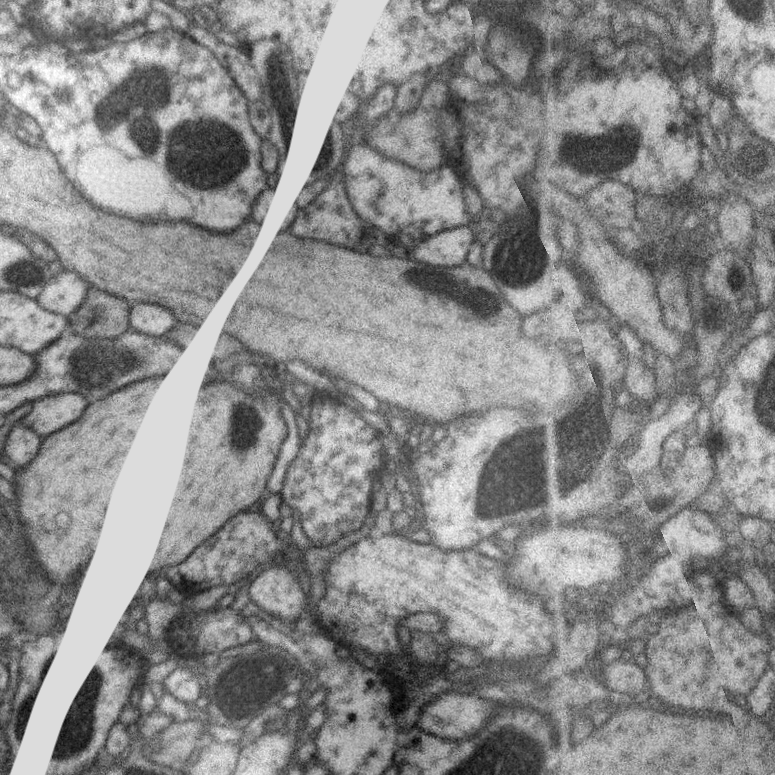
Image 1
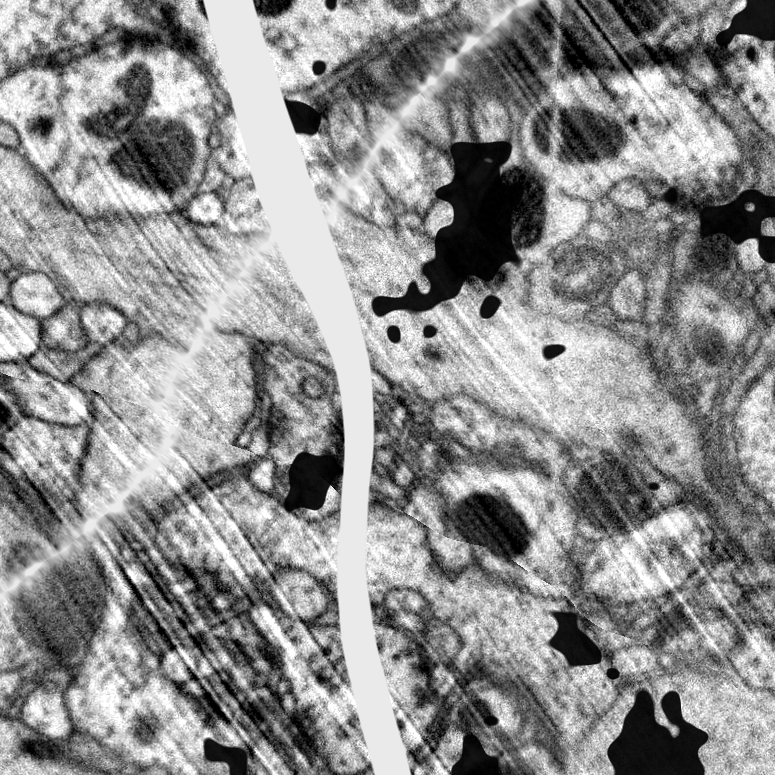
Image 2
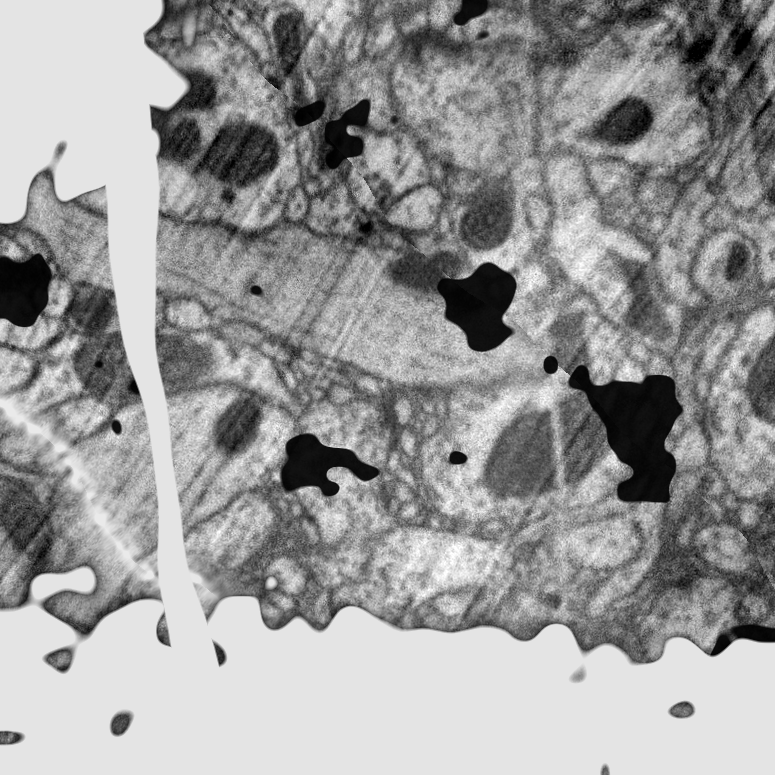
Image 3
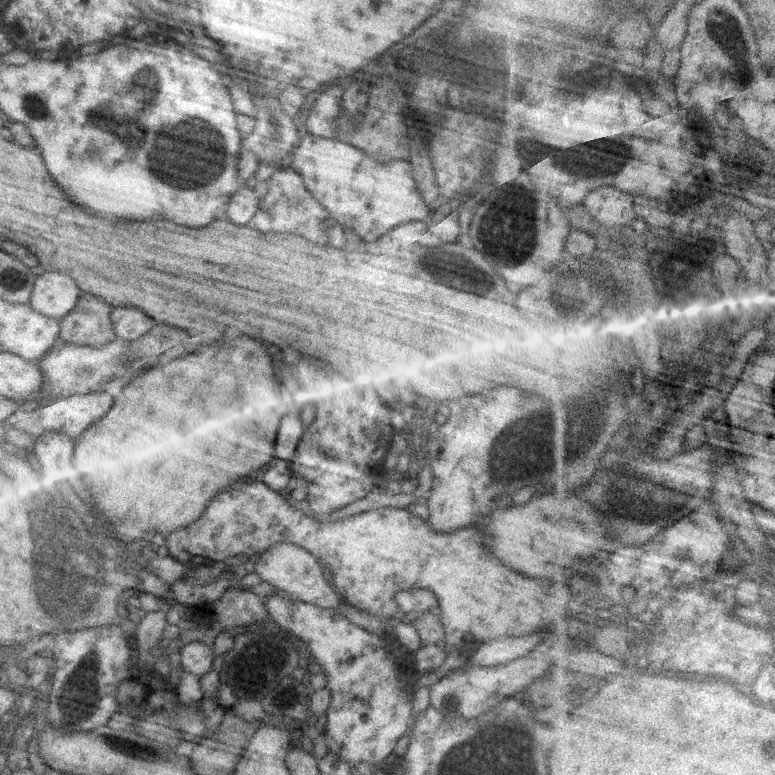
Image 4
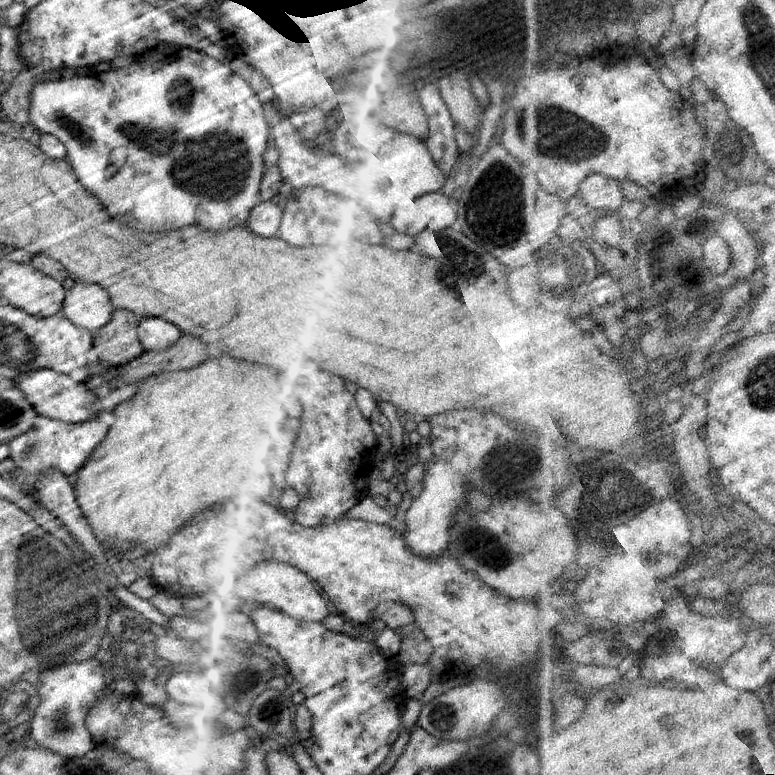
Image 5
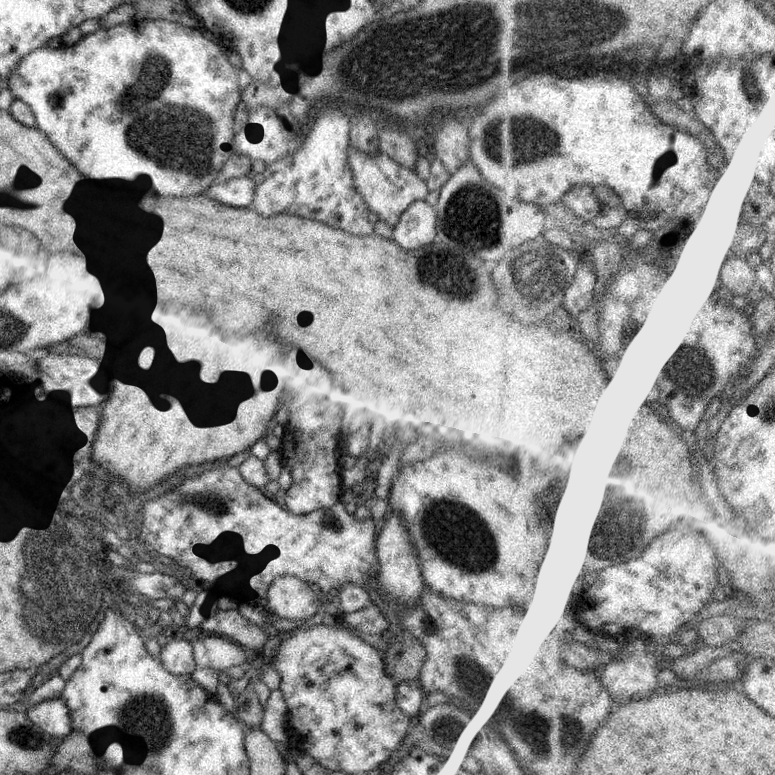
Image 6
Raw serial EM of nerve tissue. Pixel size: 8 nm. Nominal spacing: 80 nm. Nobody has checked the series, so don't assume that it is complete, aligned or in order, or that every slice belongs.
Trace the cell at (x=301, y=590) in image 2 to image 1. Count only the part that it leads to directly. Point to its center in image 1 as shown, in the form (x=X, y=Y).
(x=272, y=588)

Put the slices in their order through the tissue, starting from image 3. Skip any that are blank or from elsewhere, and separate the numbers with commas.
3, 1, 4, 5, 2, 6

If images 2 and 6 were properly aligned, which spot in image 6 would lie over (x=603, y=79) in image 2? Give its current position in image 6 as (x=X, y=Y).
(x=556, y=87)

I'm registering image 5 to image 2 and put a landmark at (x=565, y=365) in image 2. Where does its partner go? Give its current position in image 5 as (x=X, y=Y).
(x=545, y=362)

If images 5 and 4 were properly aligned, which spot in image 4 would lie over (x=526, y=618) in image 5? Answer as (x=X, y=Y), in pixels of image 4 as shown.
(x=540, y=606)

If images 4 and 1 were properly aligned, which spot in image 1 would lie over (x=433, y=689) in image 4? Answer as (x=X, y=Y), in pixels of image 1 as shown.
(x=429, y=718)

